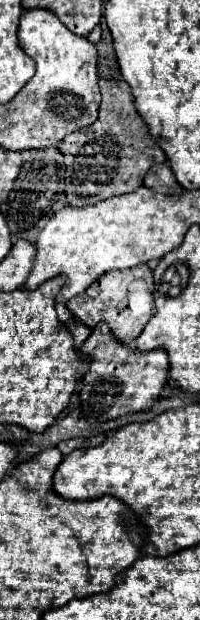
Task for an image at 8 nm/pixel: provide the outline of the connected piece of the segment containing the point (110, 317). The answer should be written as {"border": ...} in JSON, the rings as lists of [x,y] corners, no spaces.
{"border":[[[147,265],[109,271],[105,277],[101,277],[101,281],[95,281],[89,289],[85,289],[85,293],[73,297],[73,301],[67,301],[67,309],[89,329],[93,329],[99,321],[105,321],[111,329],[111,335],[119,343],[131,345],[147,325],[149,317],[153,317],[153,273]]]}

